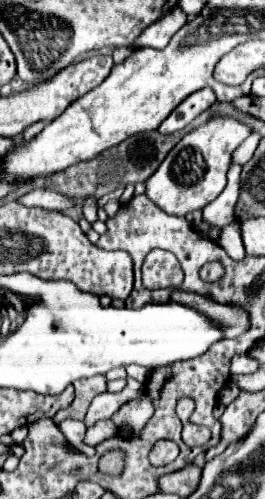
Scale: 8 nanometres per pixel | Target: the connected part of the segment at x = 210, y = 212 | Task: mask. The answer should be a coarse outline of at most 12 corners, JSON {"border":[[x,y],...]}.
{"border":[[228,170],[222,194],[204,208],[204,222],[226,226],[234,222],[240,190],[240,170]]}

